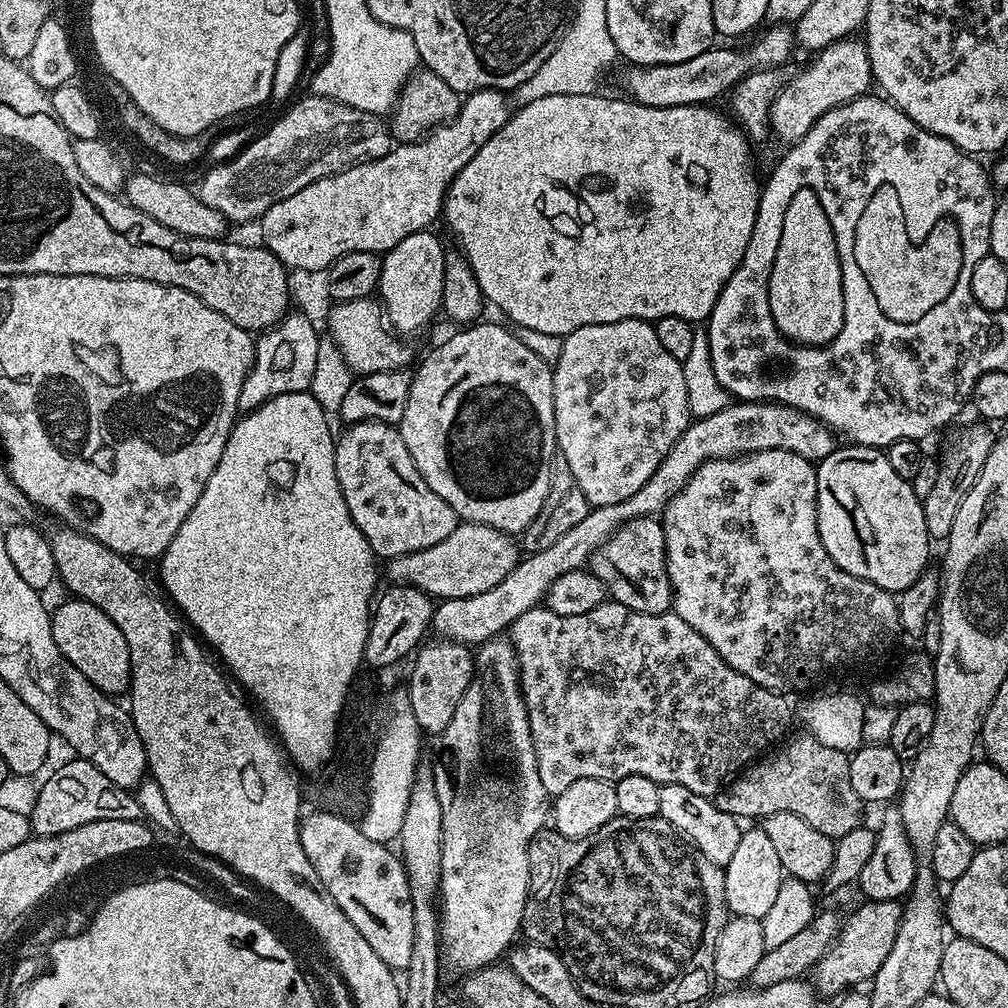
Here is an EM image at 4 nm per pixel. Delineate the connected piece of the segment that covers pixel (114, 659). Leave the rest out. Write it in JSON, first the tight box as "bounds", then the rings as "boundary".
{"bounds":[51,598,132,694],"boundary":[[[68,598],[65,604],[51,609],[52,633],[54,642],[58,642],[58,650],[94,686],[98,686],[109,694],[116,692],[127,693],[132,683],[132,671],[130,670],[130,650],[126,646],[126,638],[118,626],[98,606],[79,598]]]}

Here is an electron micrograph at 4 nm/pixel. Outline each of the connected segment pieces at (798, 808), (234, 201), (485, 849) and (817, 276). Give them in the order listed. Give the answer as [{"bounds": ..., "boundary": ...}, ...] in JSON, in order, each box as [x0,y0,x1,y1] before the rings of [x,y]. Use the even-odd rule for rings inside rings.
[{"bounds":[714,734,862,838],"boundary":[[[807,734],[785,739],[775,750],[749,764],[716,793],[714,803],[718,810],[744,822],[756,822],[779,812],[798,814],[798,818],[810,822],[818,834],[833,838],[850,834],[850,830],[862,824],[862,801],[850,783],[849,753],[830,750],[830,746],[822,746],[818,738]]]},{"bounds":[198,94,390,222],"boundary":[[[304,94],[299,99],[297,104],[292,104],[285,110],[284,116],[278,117],[260,137],[257,135],[235,157],[205,171],[202,184],[198,187],[198,195],[202,202],[206,202],[206,206],[214,206],[214,210],[218,210],[218,214],[222,214],[230,222],[256,222],[266,214],[266,210],[270,210],[270,206],[274,206],[274,202],[282,202],[282,198],[298,194],[298,190],[310,186],[310,182],[318,182],[335,172],[341,172],[343,168],[352,167],[353,164],[377,160],[390,150],[390,128],[381,117],[366,110],[354,110],[325,96]]]},{"bounds":[432,638,550,974],"boundary":[[[493,638],[479,645],[474,656],[474,675],[466,694],[462,694],[462,702],[458,702],[458,710],[454,710],[454,718],[450,718],[450,726],[439,737],[438,743],[444,747],[440,756],[440,765],[435,765],[432,777],[438,794],[438,802],[442,806],[442,838],[440,839],[440,891],[438,893],[438,915],[440,917],[440,943],[442,960],[445,965],[457,968],[460,974],[476,972],[497,963],[496,960],[505,955],[513,947],[516,935],[521,935],[524,922],[524,907],[528,902],[528,883],[530,882],[530,842],[545,827],[550,816],[550,797],[542,786],[542,778],[538,778],[538,758],[534,754],[532,727],[528,721],[528,711],[524,705],[524,696],[520,692],[520,667],[516,661],[516,651],[512,649],[512,641],[508,638]]]},{"bounds":[770,188,846,342],"boundary":[[[796,188],[794,194],[786,194],[786,210],[778,232],[774,258],[770,264],[772,274],[772,308],[780,326],[790,334],[806,342],[824,342],[832,336],[842,336],[846,330],[846,284],[844,270],[840,266],[840,240],[830,230],[830,212],[826,210],[820,196],[814,196],[810,188]]]}]

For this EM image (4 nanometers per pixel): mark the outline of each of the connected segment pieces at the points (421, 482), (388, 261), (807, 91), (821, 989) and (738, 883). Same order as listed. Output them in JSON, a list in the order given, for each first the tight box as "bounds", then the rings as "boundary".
[{"bounds":[334,420,458,558],"boundary":[[[367,420],[343,430],[336,440],[334,458],[338,486],[342,486],[342,498],[346,498],[354,526],[362,530],[362,538],[370,542],[373,554],[377,558],[401,556],[426,550],[426,546],[447,538],[458,523],[456,512],[426,486],[426,478],[422,478],[406,442],[402,442],[399,427]]]},{"bounds":[378,230,445,333],"boundary":[[[425,230],[410,234],[410,238],[402,238],[398,246],[383,253],[378,300],[387,323],[397,333],[416,332],[426,327],[435,318],[436,312],[438,316],[441,311],[445,251],[445,245],[440,245],[439,238],[432,230]]]},{"bounds":[771,39,873,144],"boundary":[[[861,39],[839,40],[811,60],[813,61],[807,70],[802,70],[797,75],[795,73],[789,79],[771,108],[771,131],[786,141],[786,144],[802,139],[809,132],[810,126],[830,109],[865,95],[869,91],[868,86],[873,83],[868,48]]]},{"bounds":[814,900,902,997],"boundary":[[[868,900],[864,905],[853,914],[852,917],[843,921],[840,934],[836,938],[836,943],[828,950],[827,956],[824,956],[814,967],[814,987],[821,997],[834,996],[839,997],[841,994],[848,992],[860,986],[864,980],[871,981],[876,975],[877,970],[886,962],[886,954],[890,954],[890,946],[894,946],[894,938],[898,934],[900,925],[900,913],[902,904],[899,900]]]},{"bounds":[724,826,786,920],"boundary":[[[752,826],[749,830],[741,831],[738,846],[730,862],[724,867],[724,881],[726,882],[726,902],[732,916],[745,916],[755,920],[763,920],[769,912],[770,905],[778,895],[778,886],[786,879],[782,862],[778,862],[778,854],[766,838],[763,827]]]}]

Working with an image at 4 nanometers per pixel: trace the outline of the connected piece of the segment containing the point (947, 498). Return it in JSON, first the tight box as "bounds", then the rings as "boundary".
{"bounds":[922,422,994,541],"boundary":[[[975,422],[969,428],[964,428],[948,444],[944,456],[939,457],[940,469],[938,470],[937,484],[928,497],[922,500],[926,530],[933,541],[947,541],[950,526],[954,526],[954,517],[958,515],[958,506],[962,506],[962,498],[974,486],[982,466],[986,466],[986,454],[990,454],[994,433],[989,425],[984,422]]]}

